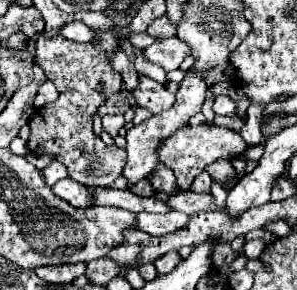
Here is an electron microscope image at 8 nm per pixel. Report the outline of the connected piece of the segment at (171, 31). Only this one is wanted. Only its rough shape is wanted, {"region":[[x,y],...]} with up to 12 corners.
{"region":[[167,17],[147,27],[157,41],[177,35]]}

